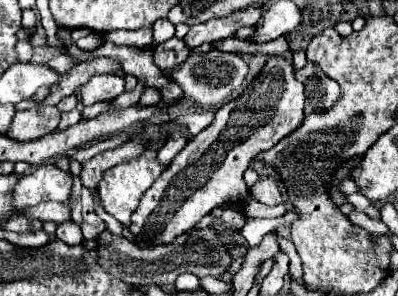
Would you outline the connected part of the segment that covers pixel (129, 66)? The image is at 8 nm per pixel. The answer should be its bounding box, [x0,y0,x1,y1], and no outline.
[68,42,182,104]

